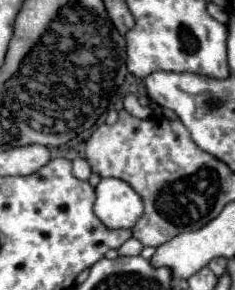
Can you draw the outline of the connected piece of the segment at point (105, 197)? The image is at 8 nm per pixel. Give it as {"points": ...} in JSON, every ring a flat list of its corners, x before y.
{"points":[[102,178,96,186,94,214,108,230,130,230,142,212,140,196,124,180]]}

